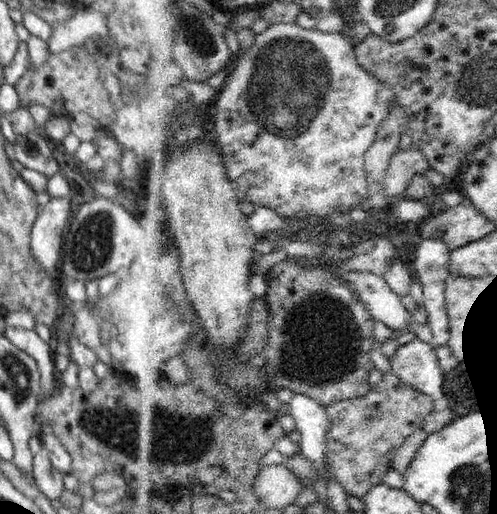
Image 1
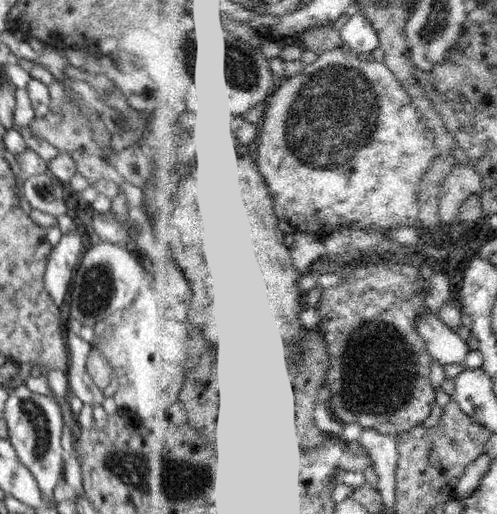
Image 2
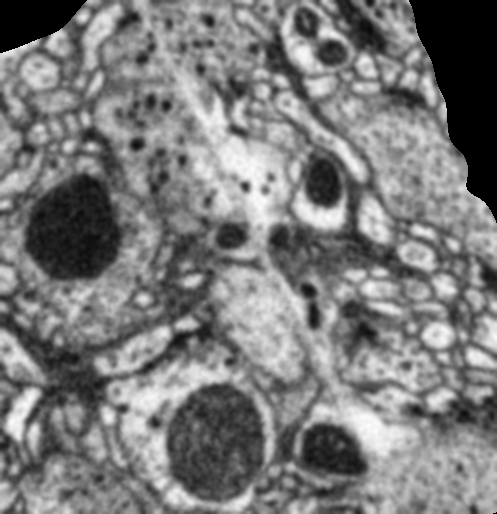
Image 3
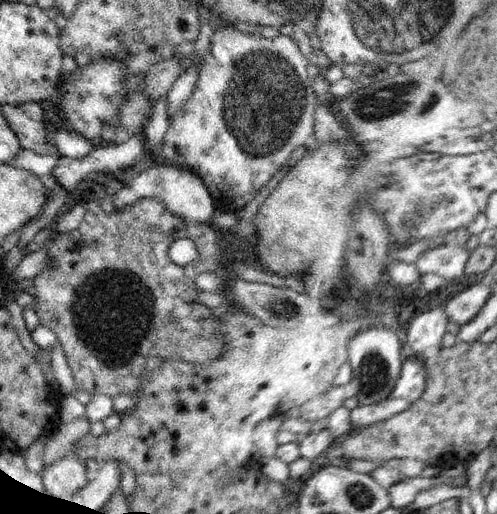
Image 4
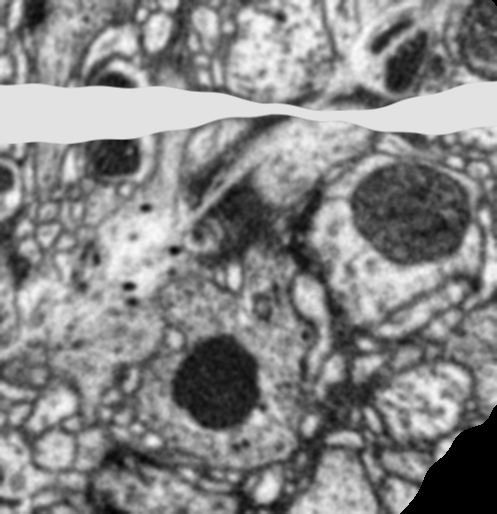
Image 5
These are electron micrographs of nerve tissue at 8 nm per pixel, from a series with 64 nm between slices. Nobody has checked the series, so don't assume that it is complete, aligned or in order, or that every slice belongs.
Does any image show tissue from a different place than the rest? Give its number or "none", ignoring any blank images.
none

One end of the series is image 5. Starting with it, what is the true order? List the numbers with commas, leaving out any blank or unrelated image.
5, 4, 3, 2, 1

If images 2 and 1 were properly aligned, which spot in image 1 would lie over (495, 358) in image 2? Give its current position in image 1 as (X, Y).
(446, 333)

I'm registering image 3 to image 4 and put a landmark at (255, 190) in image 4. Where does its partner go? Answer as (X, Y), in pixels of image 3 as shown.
(222, 353)

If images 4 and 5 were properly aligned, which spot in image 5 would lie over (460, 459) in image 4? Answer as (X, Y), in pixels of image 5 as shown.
(37, 5)

